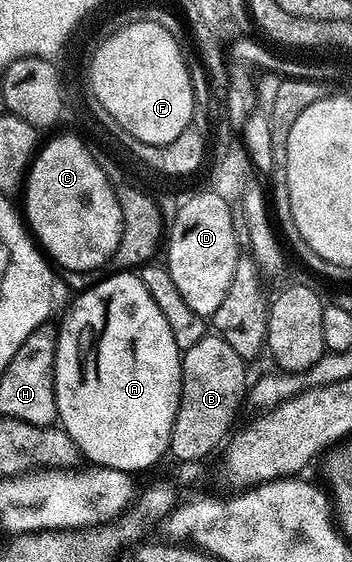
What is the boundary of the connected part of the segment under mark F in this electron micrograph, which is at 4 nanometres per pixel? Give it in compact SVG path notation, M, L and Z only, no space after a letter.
M152 21L134 22L119 29L115 35L109 35L106 40L108 44L98 47L88 64L91 69L92 90L98 96L98 102L114 118L114 122L134 139L154 146L173 142L178 134L189 128L193 123L192 110L198 106L190 90L188 69L182 66L180 44L171 39L174 38Z

